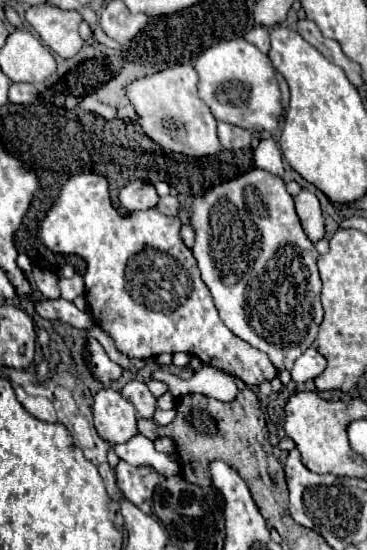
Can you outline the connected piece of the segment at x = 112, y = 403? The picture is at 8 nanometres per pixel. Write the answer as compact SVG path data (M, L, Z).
M103 388L93 396L93 418L97 434L111 444L127 442L137 434L135 406L117 390Z

